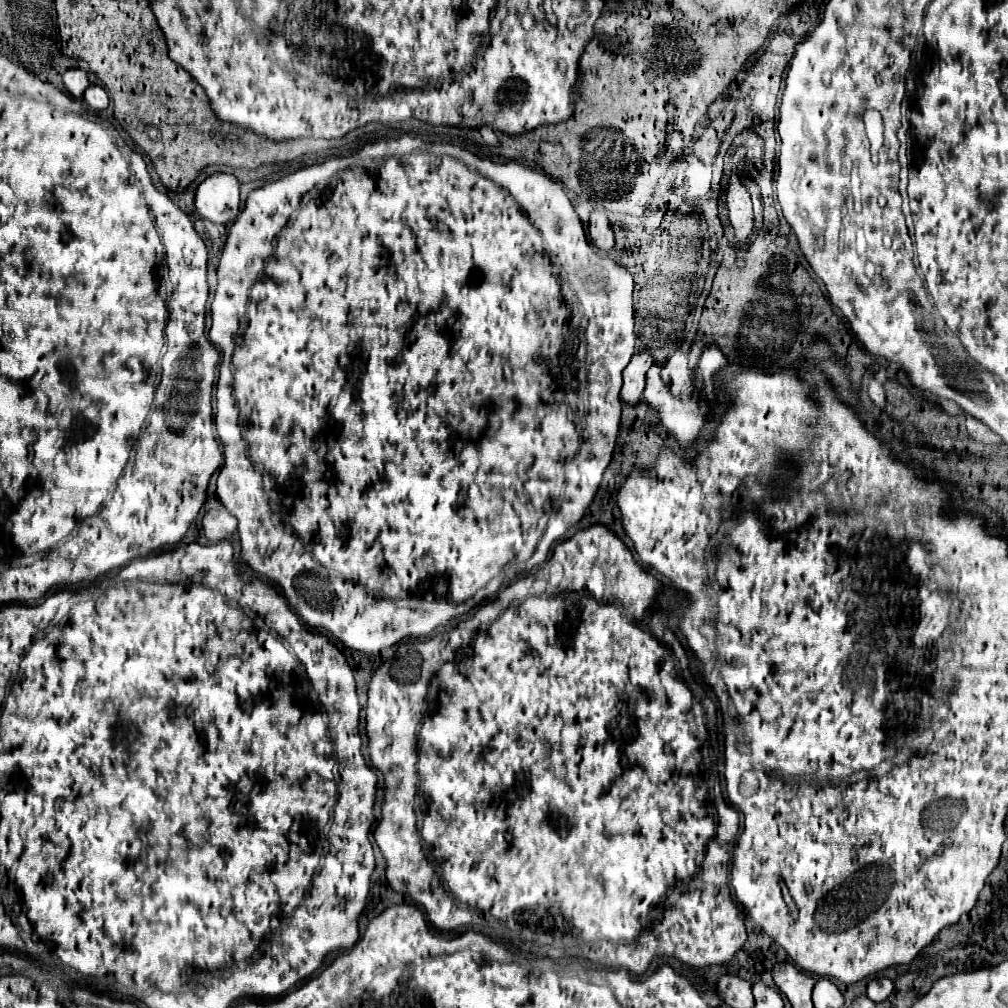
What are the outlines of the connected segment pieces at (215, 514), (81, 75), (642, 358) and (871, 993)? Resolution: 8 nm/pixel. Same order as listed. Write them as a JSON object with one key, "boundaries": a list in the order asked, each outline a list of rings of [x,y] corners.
{"boundaries":[[[[223,507],[209,509],[203,517],[203,531],[209,541],[213,541],[213,543],[223,541],[237,531],[237,519],[233,515],[229,515]]],[[[69,69],[63,73],[63,83],[65,83],[65,89],[67,93],[73,97],[73,99],[81,99],[85,89],[91,85],[89,83],[89,77],[85,71],[81,69]]],[[[639,351],[633,355],[631,363],[623,371],[621,399],[629,405],[639,403],[645,389],[645,373],[653,365],[653,355],[649,351]]],[[[873,977],[869,983],[867,983],[867,997],[875,1003],[879,1001],[885,1001],[889,995],[893,993],[893,981],[889,977]]]]}

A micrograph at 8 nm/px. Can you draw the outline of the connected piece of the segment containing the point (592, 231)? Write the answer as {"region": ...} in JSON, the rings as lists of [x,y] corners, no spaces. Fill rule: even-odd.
{"region":[[[593,209],[591,211],[591,219],[589,219],[589,235],[591,235],[591,241],[597,249],[609,253],[615,245],[613,241],[613,229],[611,229],[611,223],[605,215],[605,211],[601,209]]]}

